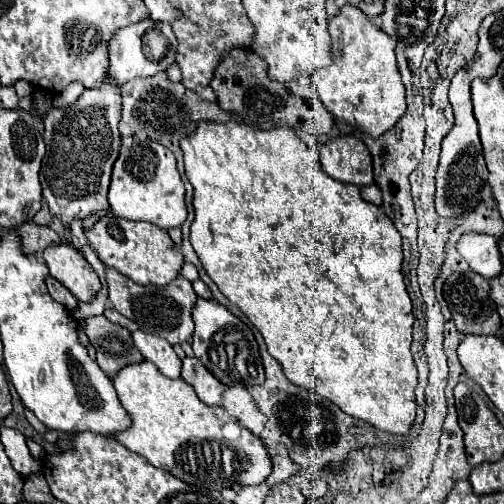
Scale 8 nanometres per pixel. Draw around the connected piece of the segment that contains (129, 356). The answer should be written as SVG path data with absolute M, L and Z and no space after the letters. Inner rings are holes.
M106 316L88 318L84 330L96 348L96 364L108 374L108 378L114 378L116 372L128 364L142 362L142 354L132 342L132 332L112 324Z

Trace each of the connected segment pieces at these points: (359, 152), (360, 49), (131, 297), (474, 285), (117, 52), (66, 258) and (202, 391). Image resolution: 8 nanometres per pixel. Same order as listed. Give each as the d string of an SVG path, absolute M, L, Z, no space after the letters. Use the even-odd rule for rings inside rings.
M354 136L330 140L318 148L318 156L328 176L354 186L374 184L370 154L362 140Z
M346 4L336 18L328 18L327 16L327 19L331 37L332 64L326 68L314 70L304 80L290 82L302 82L302 84L312 86L316 96L324 104L324 108L334 118L333 127L336 126L336 122L344 122L344 124L350 124L350 126L370 134L372 138L378 138L384 132L388 132L398 122L398 118L402 118L402 114L406 110L404 84L400 80L400 72L396 66L396 56L394 56L396 40L392 36L384 34L380 28L376 28L356 6L350 6L350 4Z
M108 268L106 276L108 276L106 282L108 282L110 302L114 304L114 308L120 314L138 322L140 330L144 330L148 334L156 334L156 336L168 340L170 344L182 344L192 336L192 332L194 332L192 308L194 308L198 296L186 278L178 276L176 280L172 280L166 286L140 286L140 284L132 282L130 278L118 274L114 268Z
M464 272L464 274L452 274L446 278L442 296L450 308L452 320L460 334L498 334L500 330L500 316L496 312L496 304L490 298L490 284L486 278L482 278L476 272Z
M146 18L146 22L136 22L132 26L120 28L112 40L110 40L110 68L108 68L108 78L114 84L124 84L132 78L138 76L154 76L158 72L164 72L170 64L174 64L174 52L176 52L176 36L170 30L168 22L157 22ZM159 29L162 34L156 34Z
M50 246L44 250L42 258L50 270L50 276L62 282L80 302L90 302L102 288L98 274L74 246Z
M184 358L182 360L182 378L194 388L196 396L208 404L208 406L220 406L222 404L222 394L226 386L218 382L206 366L198 358Z

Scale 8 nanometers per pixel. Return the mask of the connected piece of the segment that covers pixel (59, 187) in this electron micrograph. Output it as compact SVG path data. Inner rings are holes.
M100 82L96 88L84 90L74 104L66 108L52 108L44 116L46 154L40 170L42 196L50 206L50 212L64 224L70 224L74 216L84 218L92 212L104 216L110 210L106 194L112 164L120 150L120 112L120 86L104 86L104 82Z

